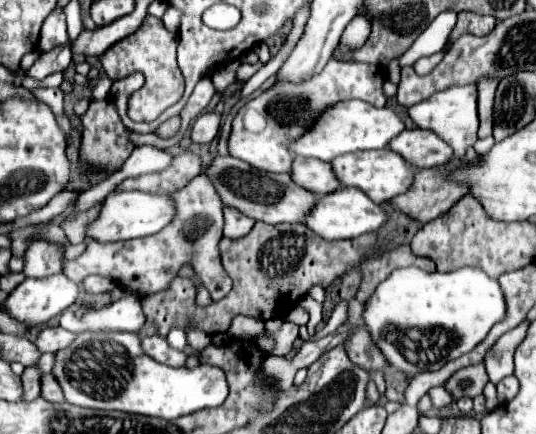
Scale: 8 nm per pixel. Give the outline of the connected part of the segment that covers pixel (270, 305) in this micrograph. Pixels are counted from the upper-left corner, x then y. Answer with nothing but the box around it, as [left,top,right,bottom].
[140,222,434,336]

